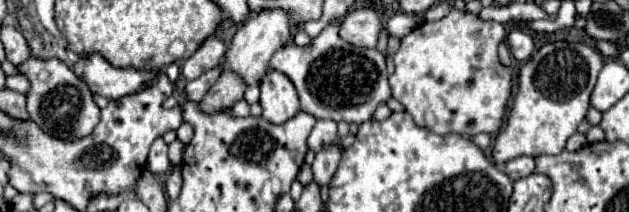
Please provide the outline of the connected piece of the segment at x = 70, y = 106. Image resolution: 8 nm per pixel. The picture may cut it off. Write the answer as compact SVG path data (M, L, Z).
M29 59L27 63L19 65L19 69L31 81L31 89L27 93L27 111L29 119L35 121L41 131L61 141L79 141L91 135L99 121L97 103L81 77L77 77L59 59Z

